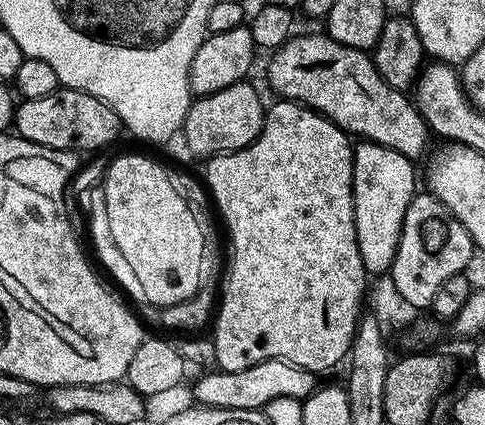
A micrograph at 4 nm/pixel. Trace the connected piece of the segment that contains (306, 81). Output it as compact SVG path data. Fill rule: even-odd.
M324 32L305 33L284 41L272 50L270 57L273 58L269 61L269 85L278 98L313 109L354 138L391 147L408 161L417 163L426 156L430 148L429 126L414 102L410 98L408 101L402 90L391 87L379 75L366 50L347 47Z

